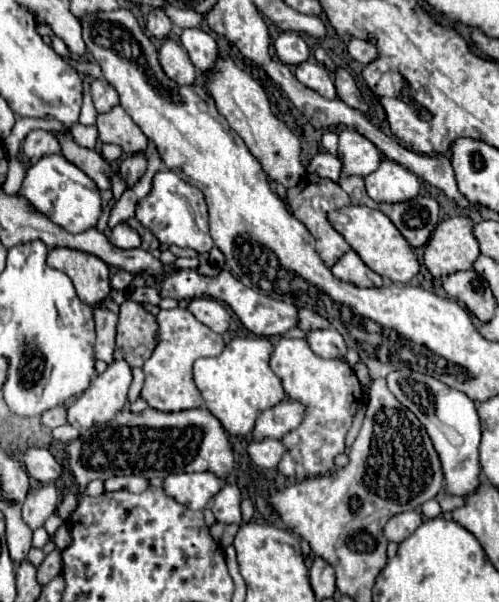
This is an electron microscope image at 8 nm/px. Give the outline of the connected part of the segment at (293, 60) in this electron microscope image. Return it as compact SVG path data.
M282 32L274 40L274 52L286 66L298 66L308 60L308 46L296 32Z

